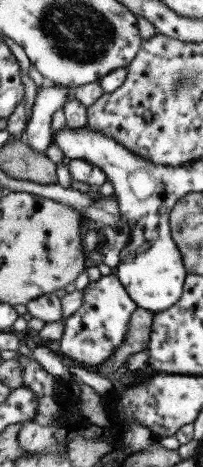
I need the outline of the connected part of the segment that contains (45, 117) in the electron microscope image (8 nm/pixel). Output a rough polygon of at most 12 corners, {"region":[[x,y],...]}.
{"region":[[48,81],[38,88],[20,140],[45,153],[52,116],[64,109],[70,87]]}

